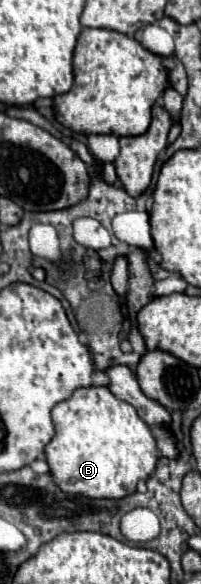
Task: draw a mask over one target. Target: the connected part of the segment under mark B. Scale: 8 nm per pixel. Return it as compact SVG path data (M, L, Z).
M108 387L76 389L72 397L52 409L56 435L44 455L58 487L94 499L122 499L136 491L138 481L148 479L160 459L156 441L136 409L118 399Z

